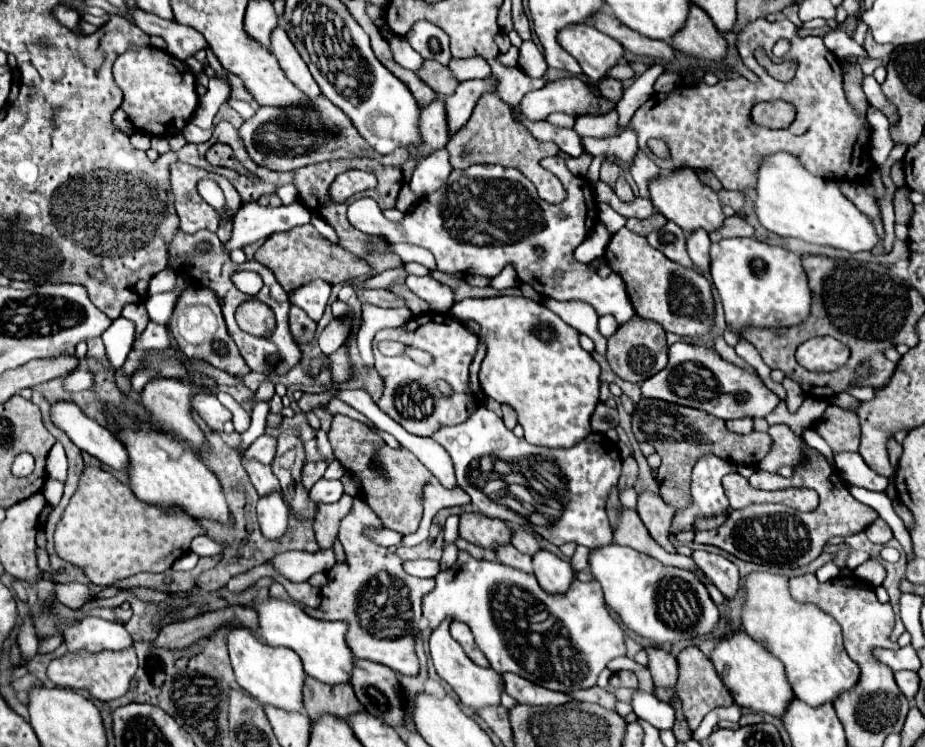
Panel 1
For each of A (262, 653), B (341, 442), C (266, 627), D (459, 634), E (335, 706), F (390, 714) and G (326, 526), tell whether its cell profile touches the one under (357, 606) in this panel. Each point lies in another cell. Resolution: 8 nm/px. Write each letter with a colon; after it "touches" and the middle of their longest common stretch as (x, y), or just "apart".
A: apart
B: touches (372, 510)
C: touches (332, 620)
D: apart
E: apart
F: touches (378, 663)
G: touches (343, 518)

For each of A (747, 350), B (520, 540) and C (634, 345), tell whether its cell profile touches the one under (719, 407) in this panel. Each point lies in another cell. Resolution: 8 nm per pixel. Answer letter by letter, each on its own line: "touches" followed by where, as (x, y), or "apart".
A: touches (766, 385)
B: apart
C: touches (660, 370)

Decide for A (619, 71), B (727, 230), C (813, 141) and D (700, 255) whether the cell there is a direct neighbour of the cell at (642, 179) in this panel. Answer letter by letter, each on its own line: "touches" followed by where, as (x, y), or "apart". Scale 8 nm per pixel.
A: apart
B: apart
C: touches (655, 163)
D: apart

